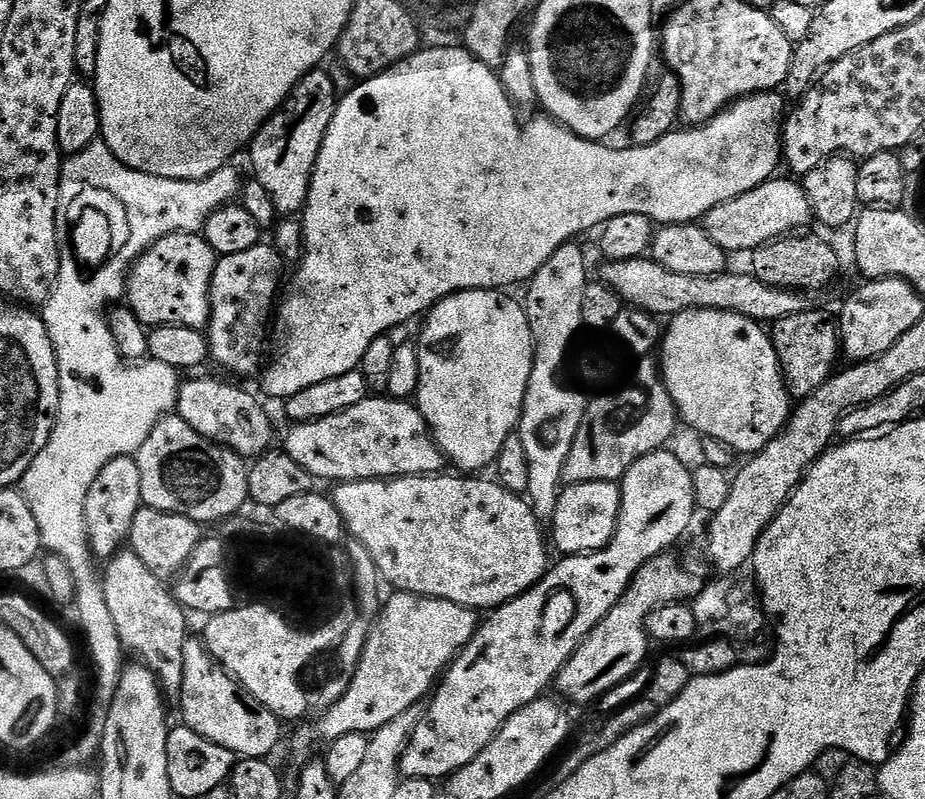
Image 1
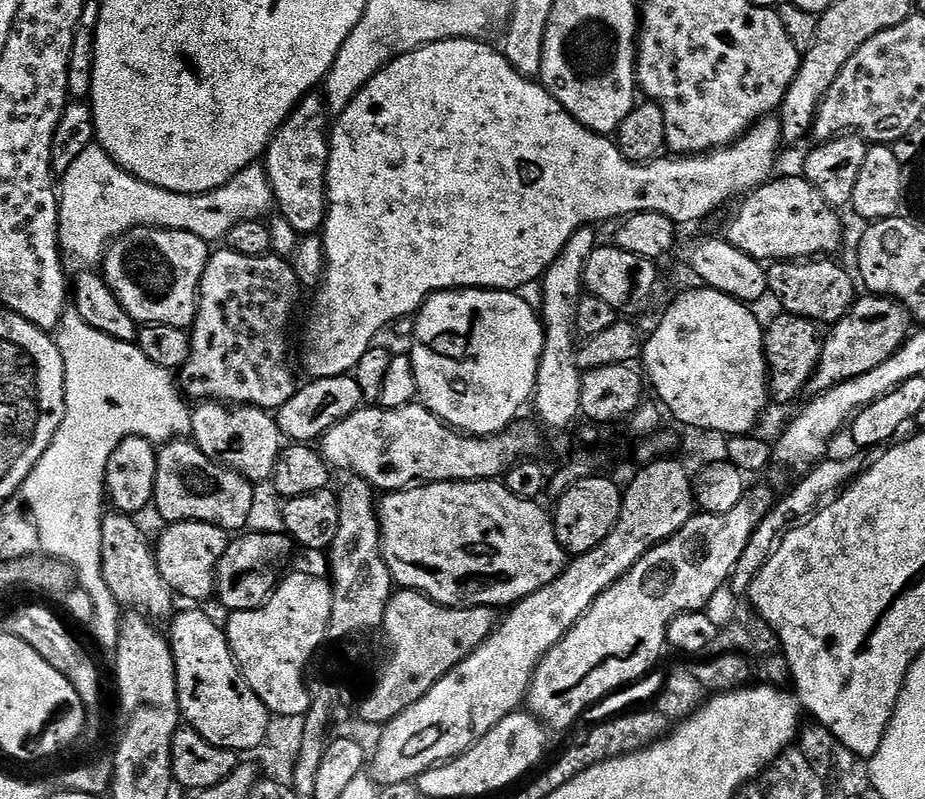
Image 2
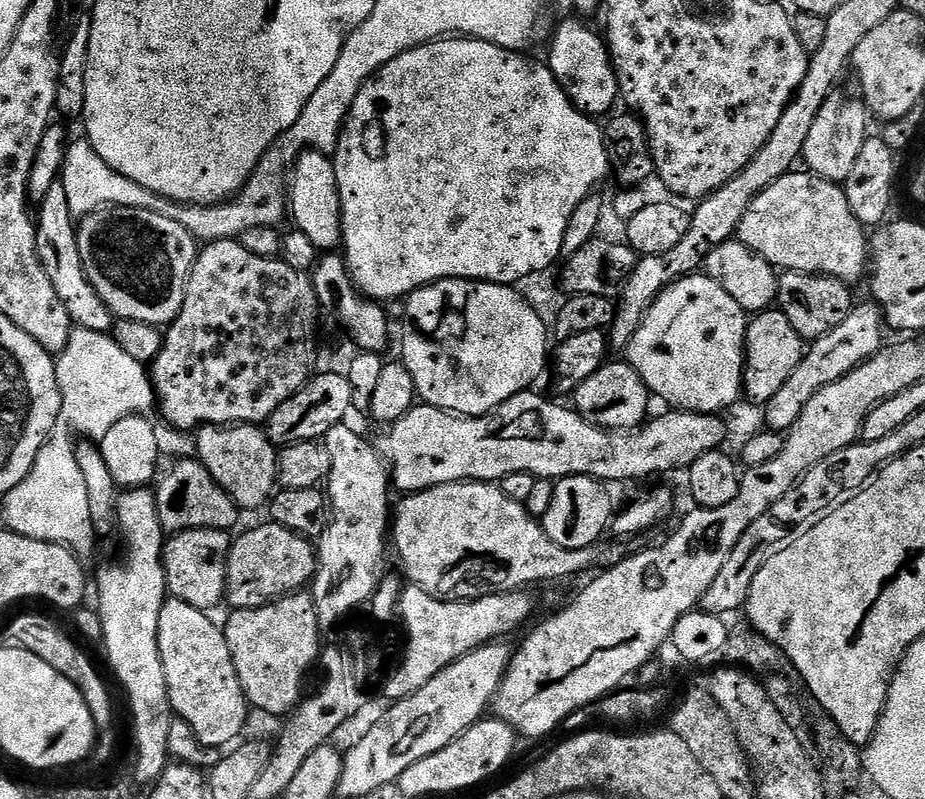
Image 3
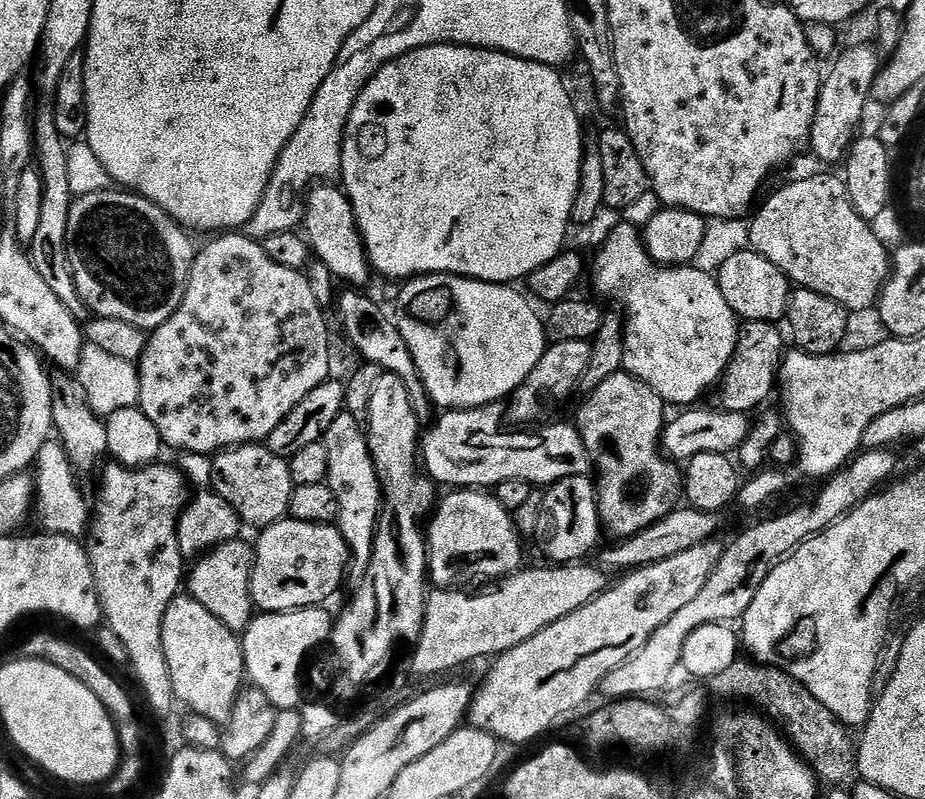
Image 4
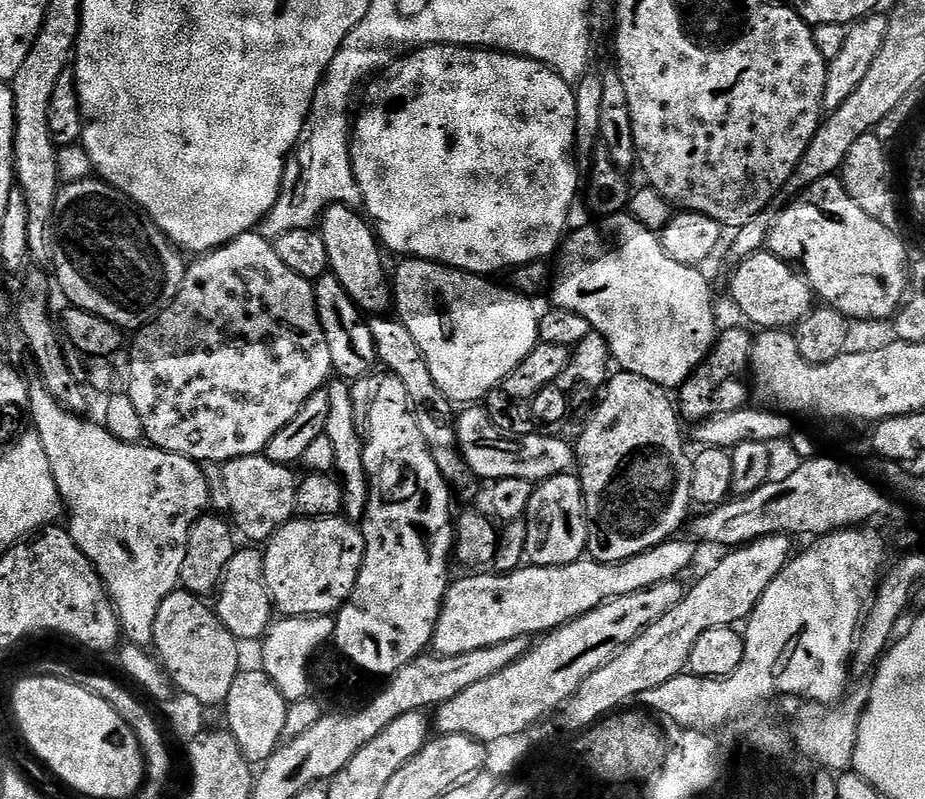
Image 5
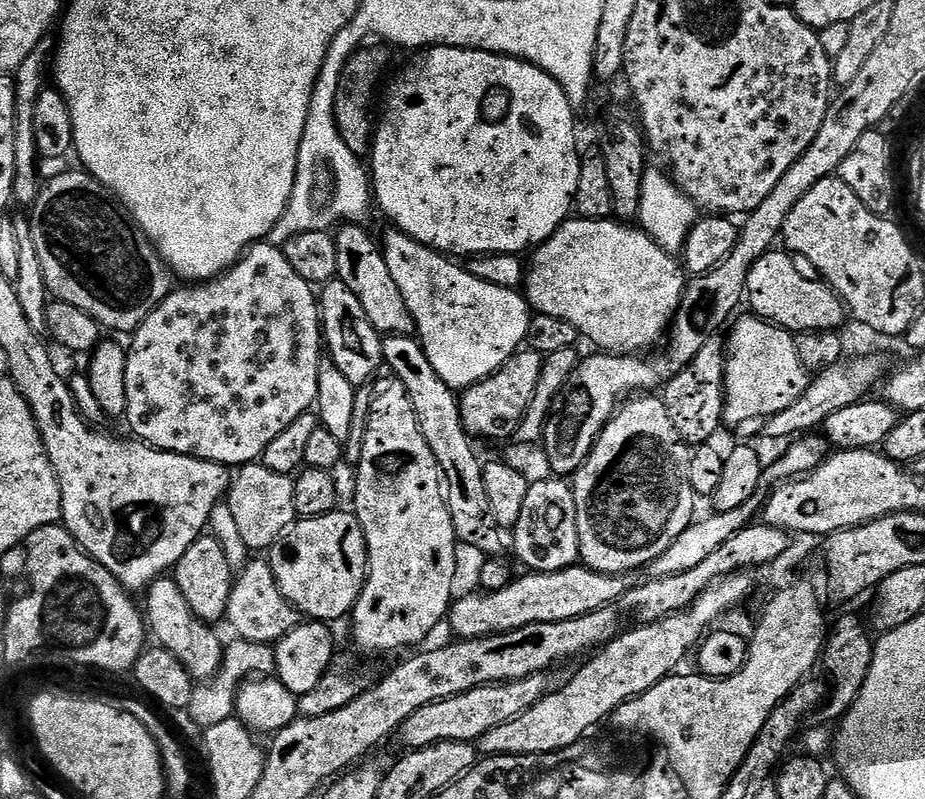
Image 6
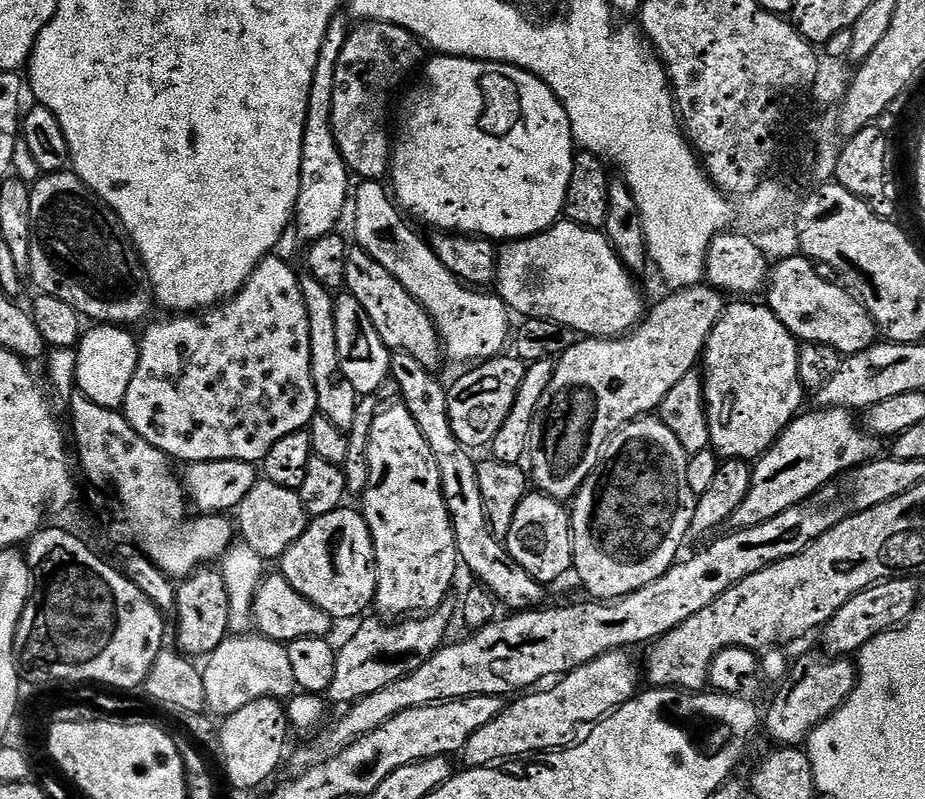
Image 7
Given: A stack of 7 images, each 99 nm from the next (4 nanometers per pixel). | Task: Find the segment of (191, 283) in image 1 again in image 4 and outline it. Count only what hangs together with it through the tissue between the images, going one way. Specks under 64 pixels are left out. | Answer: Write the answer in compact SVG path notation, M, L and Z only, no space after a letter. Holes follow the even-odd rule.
M103 188L94 194L82 194L73 199L70 220L66 222L66 246L70 258L70 270L78 286L78 294L87 305L89 313L106 318L122 318L134 326L151 330L162 326L178 306L188 289L192 263L197 249L187 231L177 224L156 204L135 192Z

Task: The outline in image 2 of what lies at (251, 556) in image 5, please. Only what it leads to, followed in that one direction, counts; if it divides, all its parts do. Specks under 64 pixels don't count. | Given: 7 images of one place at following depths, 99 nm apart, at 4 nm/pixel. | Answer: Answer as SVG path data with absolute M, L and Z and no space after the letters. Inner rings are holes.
M197 520L169 523L165 528L168 529L161 534L160 541L154 544L156 565L162 578L177 597L185 596L192 600L188 602L200 602L196 600L204 600L208 595L211 597L216 586L216 567L230 543L229 533L218 526Z

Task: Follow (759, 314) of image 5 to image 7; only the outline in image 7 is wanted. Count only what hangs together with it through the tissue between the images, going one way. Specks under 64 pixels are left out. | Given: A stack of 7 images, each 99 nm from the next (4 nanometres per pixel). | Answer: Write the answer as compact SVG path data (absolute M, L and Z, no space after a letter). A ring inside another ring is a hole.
M803 254L788 256L773 267L766 285L767 307L790 330L797 341L804 344L825 344L845 357L858 354L877 343L876 320L843 283L827 280L825 273Z

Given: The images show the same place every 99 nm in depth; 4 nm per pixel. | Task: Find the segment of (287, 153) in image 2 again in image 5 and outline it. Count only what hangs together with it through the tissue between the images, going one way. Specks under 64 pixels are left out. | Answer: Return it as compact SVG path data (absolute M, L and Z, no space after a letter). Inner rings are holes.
M335 204L320 217L318 230L322 234L322 242L326 242L326 258L331 275L342 282L346 294L350 294L350 298L365 314L387 313L393 307L394 292L389 285L388 288L384 285L384 260L380 257L382 245L371 223L357 209Z

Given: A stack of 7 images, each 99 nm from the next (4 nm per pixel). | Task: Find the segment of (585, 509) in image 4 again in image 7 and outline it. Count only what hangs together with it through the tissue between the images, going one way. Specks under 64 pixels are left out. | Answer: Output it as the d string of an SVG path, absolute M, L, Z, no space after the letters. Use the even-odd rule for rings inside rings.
M539 490L529 491L522 498L518 510L514 510L514 522L510 522L510 530L506 537L508 553L535 579L545 586L551 586L555 580L560 580L564 575L573 571L572 567L572 518L569 509L552 496L545 496Z

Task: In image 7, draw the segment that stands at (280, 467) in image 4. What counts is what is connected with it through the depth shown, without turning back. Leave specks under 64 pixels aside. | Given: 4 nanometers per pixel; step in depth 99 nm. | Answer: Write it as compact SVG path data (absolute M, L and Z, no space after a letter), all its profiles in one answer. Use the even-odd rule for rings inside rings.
M263 478L257 479L250 494L246 494L246 498L242 498L240 505L234 509L234 524L239 539L256 550L265 562L279 561L284 552L290 550L298 538L302 538L309 523L309 514L297 489L278 486Z

